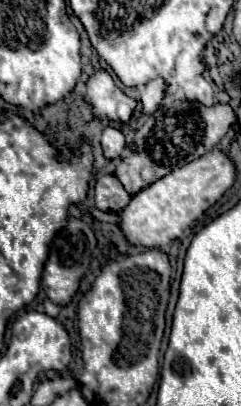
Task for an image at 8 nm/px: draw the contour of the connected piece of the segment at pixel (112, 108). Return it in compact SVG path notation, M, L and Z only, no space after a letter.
M104 71L92 73L88 81L88 101L94 107L96 117L108 117L112 123L128 123L136 101L126 97L112 77Z

